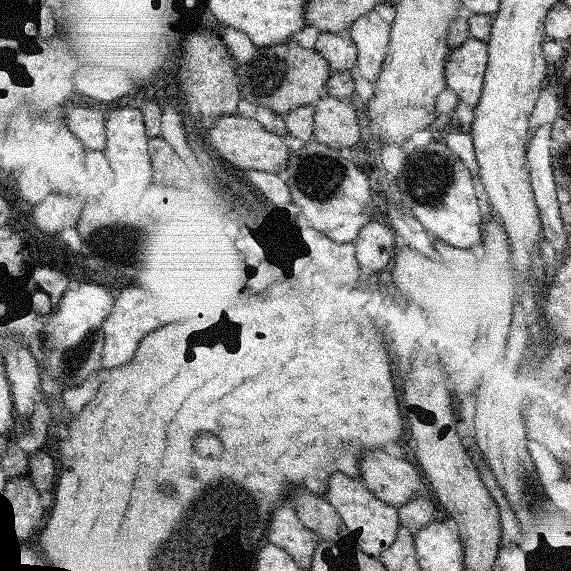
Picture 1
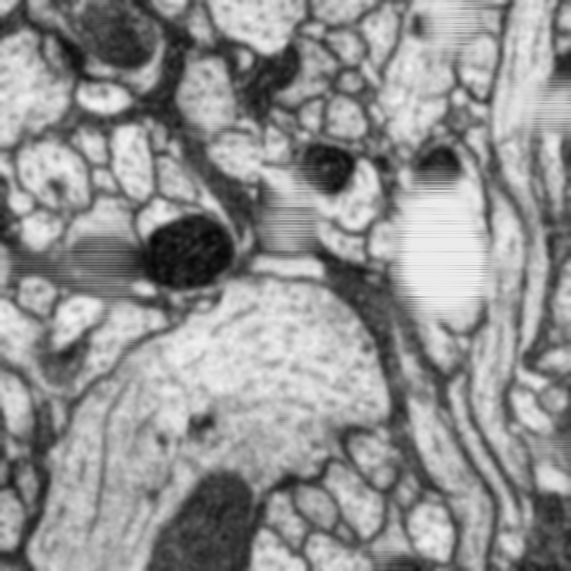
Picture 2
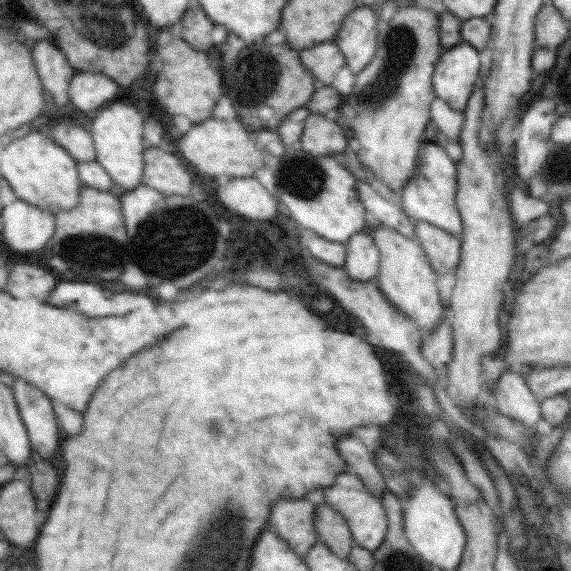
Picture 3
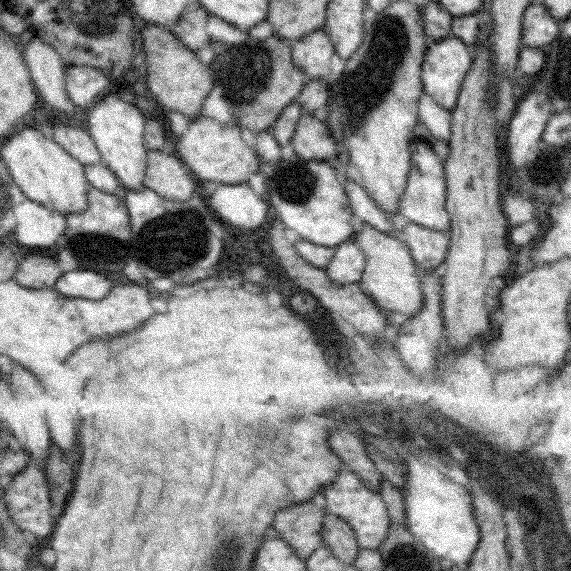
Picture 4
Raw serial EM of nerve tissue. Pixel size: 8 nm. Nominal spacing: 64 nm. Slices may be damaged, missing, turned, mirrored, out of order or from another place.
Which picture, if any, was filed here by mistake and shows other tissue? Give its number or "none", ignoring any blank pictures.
none

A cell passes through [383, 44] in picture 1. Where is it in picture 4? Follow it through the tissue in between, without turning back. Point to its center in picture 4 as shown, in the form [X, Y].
[344, 24]

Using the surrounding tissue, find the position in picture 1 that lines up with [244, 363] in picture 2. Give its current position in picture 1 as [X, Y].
[249, 378]

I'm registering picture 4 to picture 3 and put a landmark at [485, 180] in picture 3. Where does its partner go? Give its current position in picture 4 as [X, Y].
[478, 182]

